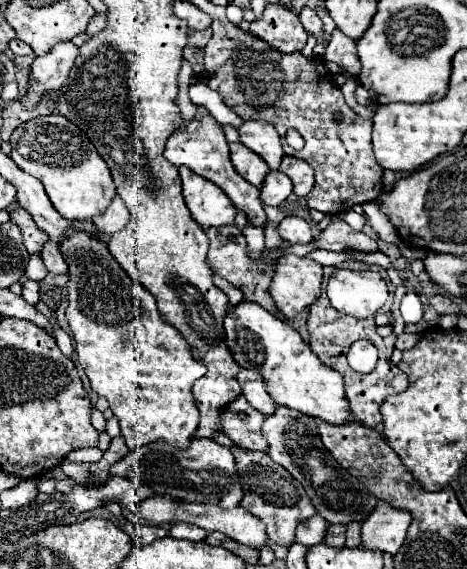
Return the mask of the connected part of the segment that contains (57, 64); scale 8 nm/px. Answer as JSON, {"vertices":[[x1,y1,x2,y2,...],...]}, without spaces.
{"vertices":[[60,42,48,54,36,56,30,66,32,84,28,84,26,94,20,98,22,106,26,110,34,110,46,94,64,86,68,82,70,66,74,64,76,56,78,48,72,42]]}

